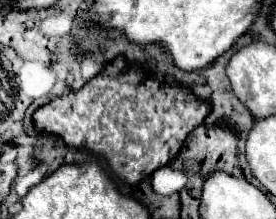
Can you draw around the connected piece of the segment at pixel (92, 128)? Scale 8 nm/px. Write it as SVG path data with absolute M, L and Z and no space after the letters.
M119 56L113 62L109 62L85 86L81 86L77 92L69 92L67 96L59 96L57 100L41 106L33 114L33 124L39 132L61 138L65 146L89 150L105 158L119 180L123 180L129 186L135 186L147 176L151 176L157 168L167 166L169 160L177 156L179 148L183 146L183 140L193 130L193 128L187 128L187 124L201 124L207 112L209 112L207 104L205 102L201 104L201 100L197 100L191 92L173 88L167 84L159 84L157 80L147 78L141 74L139 68L129 66L123 60L123 56Z

